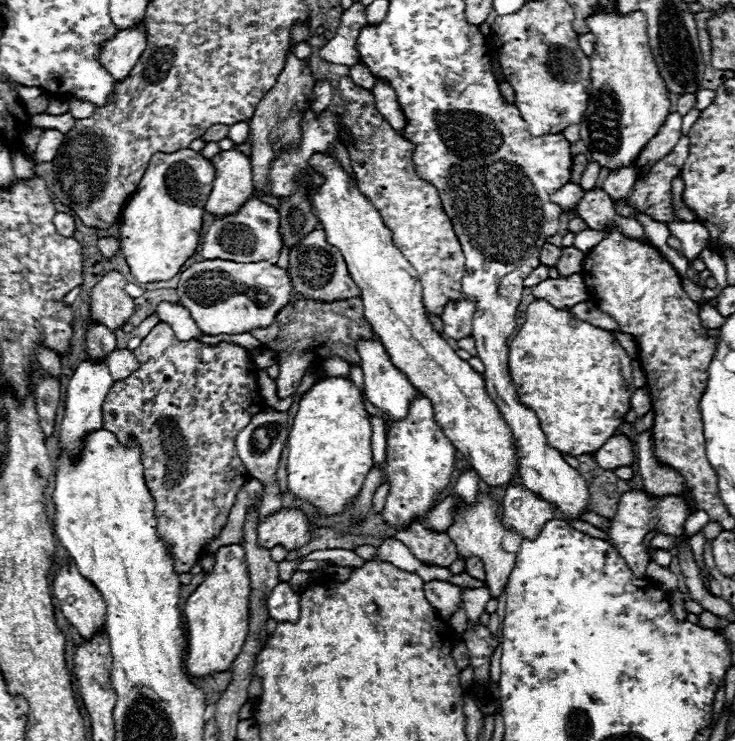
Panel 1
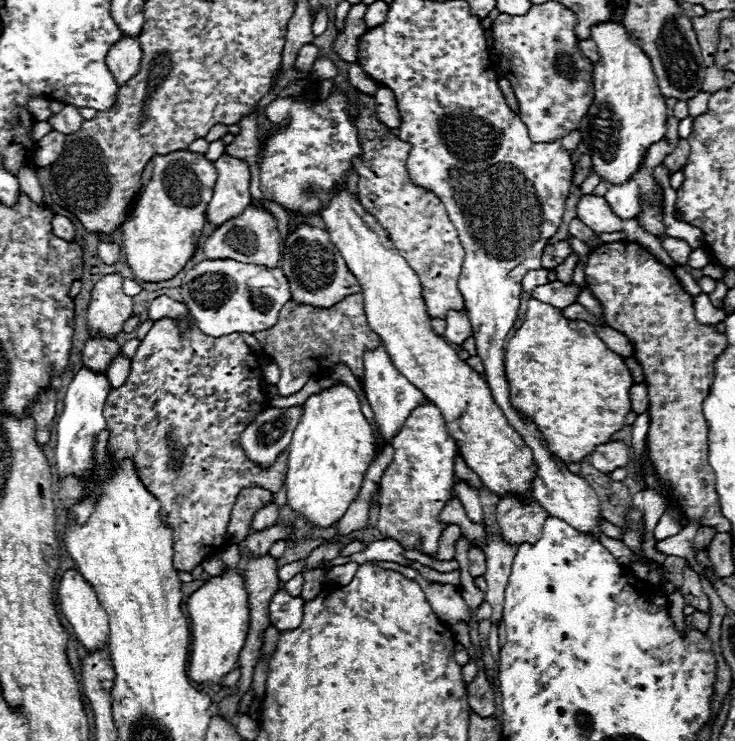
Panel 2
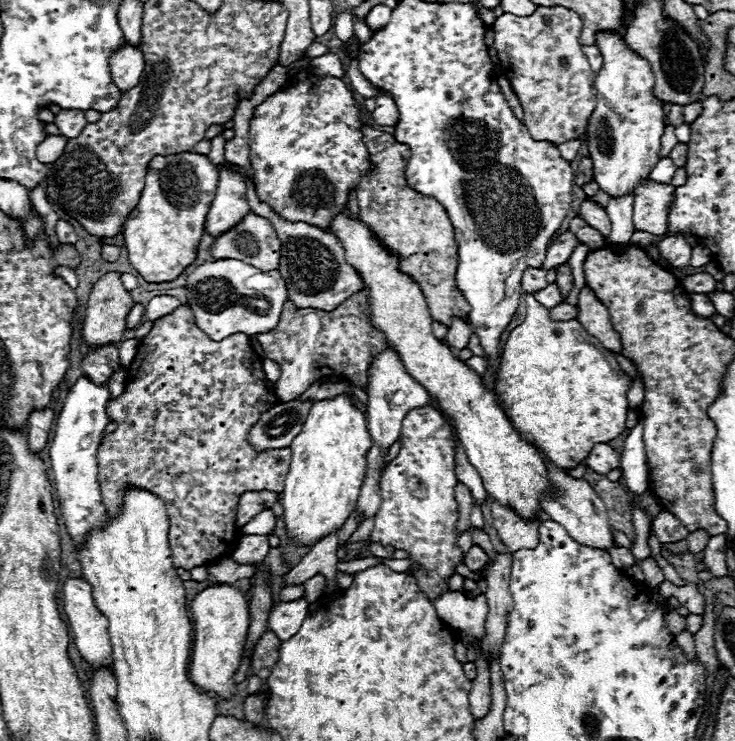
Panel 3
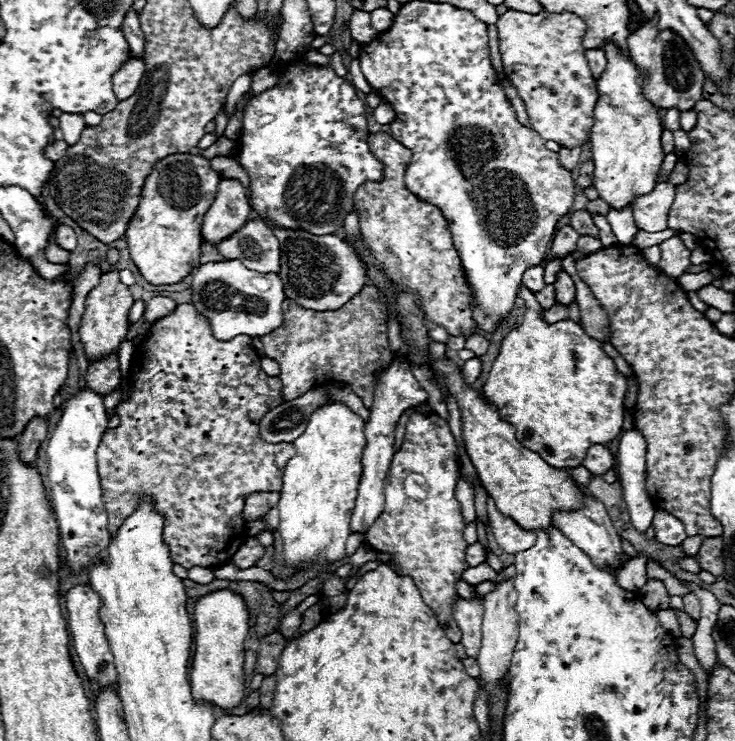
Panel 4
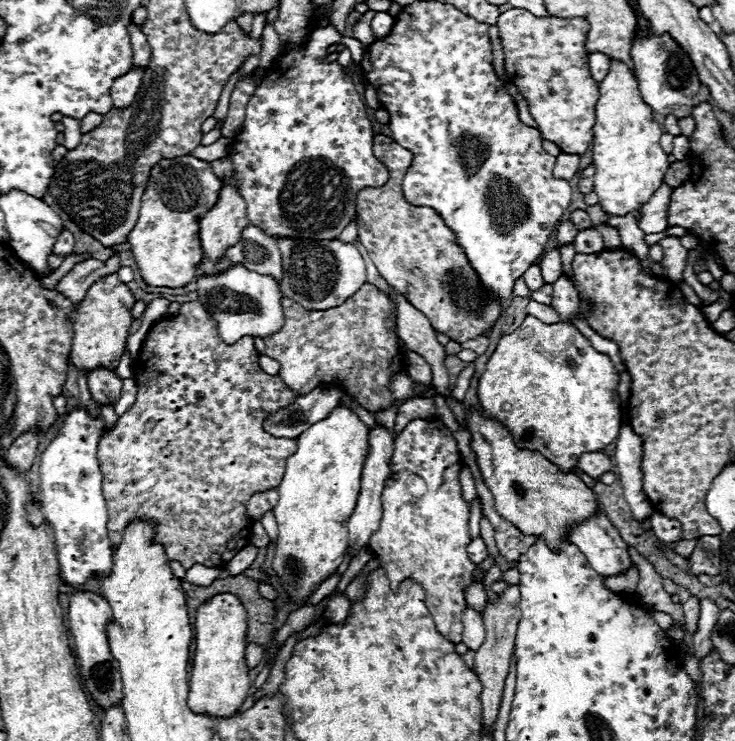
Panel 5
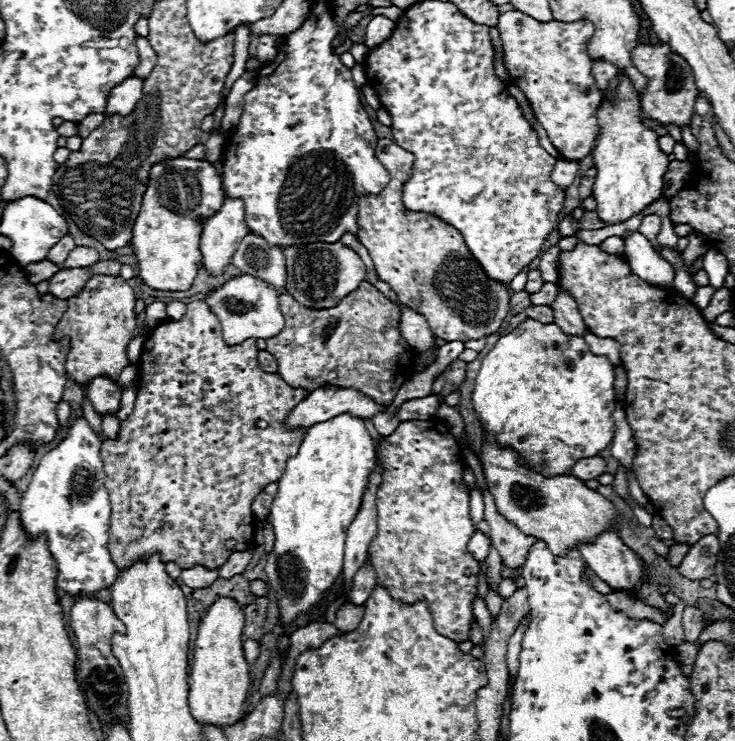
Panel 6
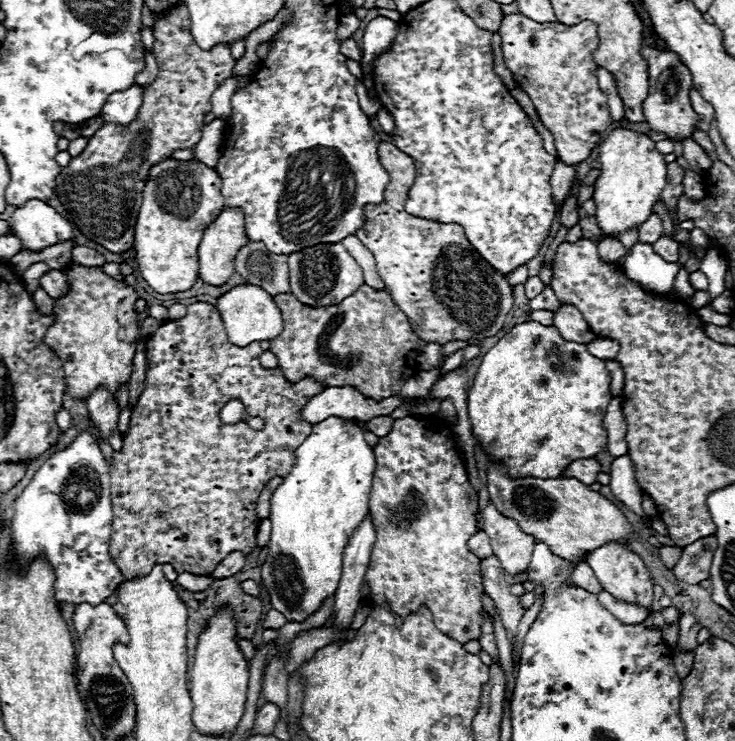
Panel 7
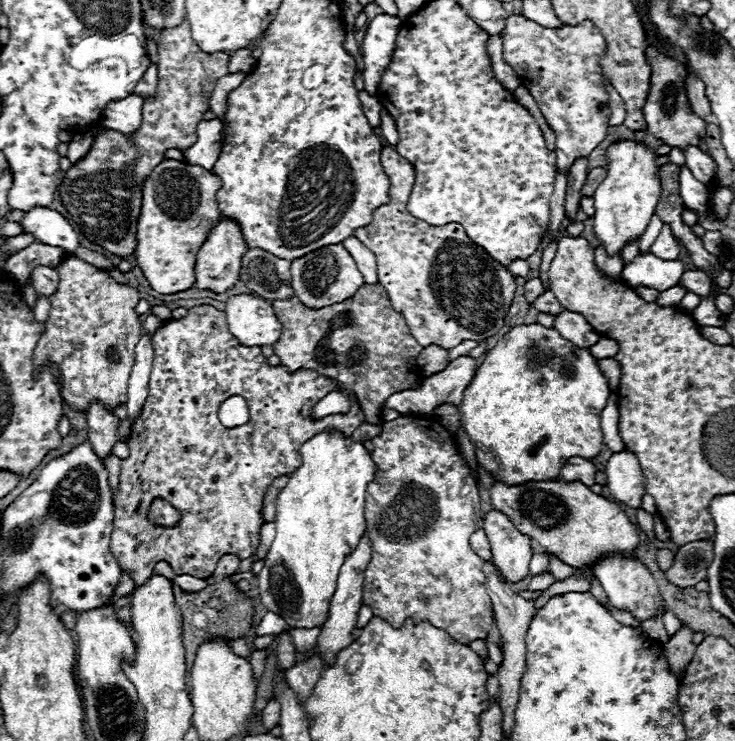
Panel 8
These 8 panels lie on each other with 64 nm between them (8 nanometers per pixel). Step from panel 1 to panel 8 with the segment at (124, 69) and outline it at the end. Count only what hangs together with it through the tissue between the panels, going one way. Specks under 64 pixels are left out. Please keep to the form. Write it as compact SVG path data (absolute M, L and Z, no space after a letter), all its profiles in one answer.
M132 94L124 100L112 100L102 116L102 126L114 128L122 134L132 134L142 122L142 98Z

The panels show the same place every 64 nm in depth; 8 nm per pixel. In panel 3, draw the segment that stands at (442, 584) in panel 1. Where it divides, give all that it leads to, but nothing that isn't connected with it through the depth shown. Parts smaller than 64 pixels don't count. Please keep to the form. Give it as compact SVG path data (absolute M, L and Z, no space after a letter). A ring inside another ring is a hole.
M368 557L364 559L356 559L350 562L338 562L337 570L341 572L345 572L351 575L355 575L362 570L365 570L372 566L377 566L381 564L379 558L376 557ZM446 590L440 598L434 600L436 614L440 620L452 628L460 628L468 634L470 642L480 640L484 632L484 622L488 616L486 598L480 594L476 600L468 600L462 592Z

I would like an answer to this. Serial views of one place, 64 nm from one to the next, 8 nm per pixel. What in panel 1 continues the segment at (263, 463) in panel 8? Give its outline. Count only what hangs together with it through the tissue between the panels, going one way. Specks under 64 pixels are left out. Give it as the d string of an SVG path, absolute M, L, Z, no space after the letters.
M164 322L152 328L152 332L134 350L140 368L124 380L112 384L104 400L104 428L126 442L128 434L134 434L142 448L142 466L146 486L156 502L158 534L172 554L172 566L180 572L190 572L202 556L202 546L216 538L228 520L228 512L234 504L238 490L250 480L248 470L236 456L234 438L250 424L250 418L266 408L258 390L258 368L250 362L248 350L236 344L204 344L196 338L180 342L172 328Z

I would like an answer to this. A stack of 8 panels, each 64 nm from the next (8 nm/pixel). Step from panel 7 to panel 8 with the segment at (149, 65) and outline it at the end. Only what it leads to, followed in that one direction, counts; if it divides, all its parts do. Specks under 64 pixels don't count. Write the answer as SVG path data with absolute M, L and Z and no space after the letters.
M150 64L150 66L148 66L148 72L144 72L144 76L142 76L142 78L138 80L138 84L136 84L136 94L140 94L142 98L154 96L154 92L156 92L156 82L158 82L156 72L158 72L156 64Z

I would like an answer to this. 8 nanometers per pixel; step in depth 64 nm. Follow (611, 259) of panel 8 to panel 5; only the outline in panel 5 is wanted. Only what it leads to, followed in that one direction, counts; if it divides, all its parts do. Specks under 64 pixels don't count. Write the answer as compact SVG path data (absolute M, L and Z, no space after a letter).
M600 224L596 230L602 234L602 240L604 240L604 248L606 248L606 250L620 250L620 248L622 248L620 236L618 236L618 232L616 232L612 226Z

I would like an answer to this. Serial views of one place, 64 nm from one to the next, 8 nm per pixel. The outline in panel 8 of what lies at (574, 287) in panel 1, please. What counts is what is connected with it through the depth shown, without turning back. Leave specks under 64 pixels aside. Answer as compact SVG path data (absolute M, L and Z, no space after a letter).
M546 290L544 294L540 294L534 302L532 302L532 306L536 308L536 310L540 310L540 312L546 312L546 314L552 314L552 316L556 316L556 314L560 314L564 308L560 306L560 302L556 300L556 296L550 292L550 290Z

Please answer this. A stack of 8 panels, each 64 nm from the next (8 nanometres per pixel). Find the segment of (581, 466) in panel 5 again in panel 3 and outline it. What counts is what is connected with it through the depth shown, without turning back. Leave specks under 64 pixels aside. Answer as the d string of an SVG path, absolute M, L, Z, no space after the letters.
M596 444L590 452L590 456L584 460L584 464L588 468L592 468L594 472L608 474L614 468L620 468L620 460L622 460L622 456L616 448L608 446L608 444Z

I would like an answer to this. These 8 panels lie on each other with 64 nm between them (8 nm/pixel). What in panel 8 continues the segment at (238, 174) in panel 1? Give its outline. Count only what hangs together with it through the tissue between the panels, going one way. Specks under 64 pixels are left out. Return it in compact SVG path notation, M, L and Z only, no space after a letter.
M222 218L216 228L212 228L212 232L208 234L208 240L200 246L198 252L198 260L196 260L196 286L204 288L204 290L212 290L212 292L226 292L228 288L232 288L238 280L240 274L240 260L242 254L246 252L246 242L242 236L242 228L236 220L230 218Z

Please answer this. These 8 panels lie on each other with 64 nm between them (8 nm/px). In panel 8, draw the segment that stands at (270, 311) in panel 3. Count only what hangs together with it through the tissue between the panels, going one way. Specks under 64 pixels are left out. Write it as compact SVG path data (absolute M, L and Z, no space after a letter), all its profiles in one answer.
M236 294L236 296L230 296L226 300L224 314L226 314L228 330L244 346L274 344L274 342L278 342L278 338L282 334L282 324L280 324L280 320L274 314L272 302L264 300L262 296L256 296L256 294Z

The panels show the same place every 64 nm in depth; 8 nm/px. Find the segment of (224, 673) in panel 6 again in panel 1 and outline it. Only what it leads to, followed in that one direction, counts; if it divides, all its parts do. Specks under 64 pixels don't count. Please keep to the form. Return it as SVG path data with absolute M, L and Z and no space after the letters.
M228 544L214 552L214 568L204 574L202 584L188 596L184 604L184 626L188 636L186 668L192 676L224 672L240 654L248 636L248 600L250 576L242 544Z

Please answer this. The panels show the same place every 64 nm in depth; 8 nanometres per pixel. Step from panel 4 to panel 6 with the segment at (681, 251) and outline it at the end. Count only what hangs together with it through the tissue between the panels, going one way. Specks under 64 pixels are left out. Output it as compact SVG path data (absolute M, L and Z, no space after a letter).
M668 214L662 216L662 232L658 234L658 244L660 244L660 246L666 246L666 248L670 248L670 250L674 250L674 252L678 252L678 254L682 254L682 252L678 250L678 236L676 236L676 232L674 232L674 224L670 222Z

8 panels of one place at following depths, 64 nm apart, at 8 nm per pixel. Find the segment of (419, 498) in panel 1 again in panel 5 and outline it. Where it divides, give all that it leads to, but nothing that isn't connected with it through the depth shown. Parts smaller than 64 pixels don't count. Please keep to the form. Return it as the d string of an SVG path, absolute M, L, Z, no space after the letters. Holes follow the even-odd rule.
M422 418L408 422L408 426L402 430L402 434L394 438L394 454L390 460L392 474L386 480L386 486L382 492L382 520L380 520L378 530L370 536L370 542L368 542L368 546L374 550L374 556L380 560L380 566L386 570L394 592L396 592L398 584L406 578L410 578L422 586L422 590L426 594L424 602L434 618L436 630L442 636L446 636L448 640L452 640L454 644L462 642L460 616L462 616L462 610L466 608L464 588L474 582L472 572L476 568L476 564L470 562L468 554L466 554L466 546L470 544L470 536L468 536L468 516L470 514L468 514L468 506L460 494L460 482L458 482L460 468L462 468L462 464L460 464L460 452L456 446L456 438L444 424L430 424ZM410 474L418 474L426 482L426 494L420 500L406 492L406 478Z

